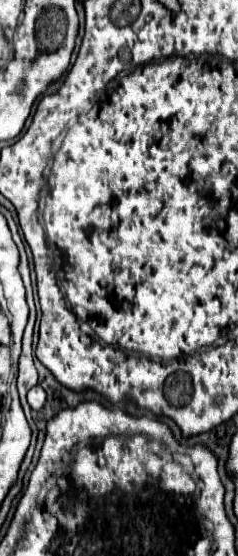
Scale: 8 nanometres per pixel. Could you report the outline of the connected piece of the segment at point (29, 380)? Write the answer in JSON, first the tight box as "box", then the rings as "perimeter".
{"box":[17,319,37,399],"perimeter":[[[33,319],[25,327],[25,333],[23,333],[23,353],[19,357],[19,379],[17,379],[17,387],[19,387],[21,399],[25,399],[27,391],[37,385],[37,369],[33,365],[31,339],[33,339]]]}

